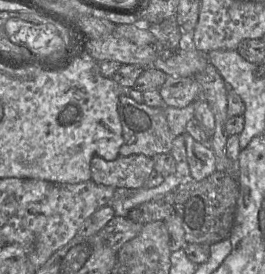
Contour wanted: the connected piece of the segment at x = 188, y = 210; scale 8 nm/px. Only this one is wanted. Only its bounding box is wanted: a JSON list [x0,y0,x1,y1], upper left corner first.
[173,171,239,245]

